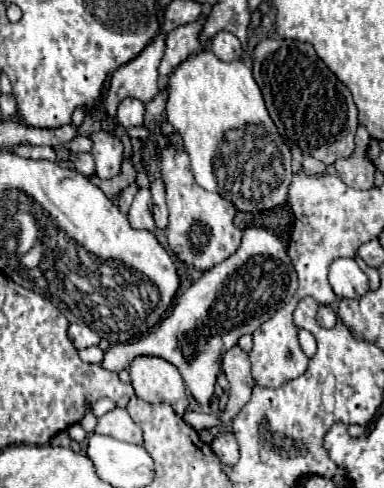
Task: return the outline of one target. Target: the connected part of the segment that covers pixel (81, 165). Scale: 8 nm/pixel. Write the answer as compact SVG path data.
M83 152L83 154L77 154L77 160L75 160L75 170L81 172L83 176L91 176L95 172L95 162L93 162L93 156L89 152Z

